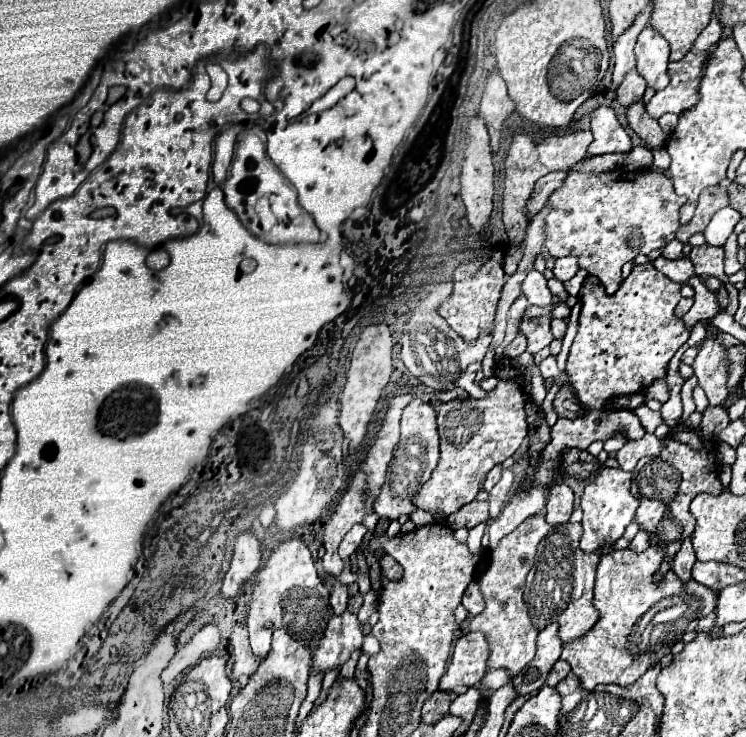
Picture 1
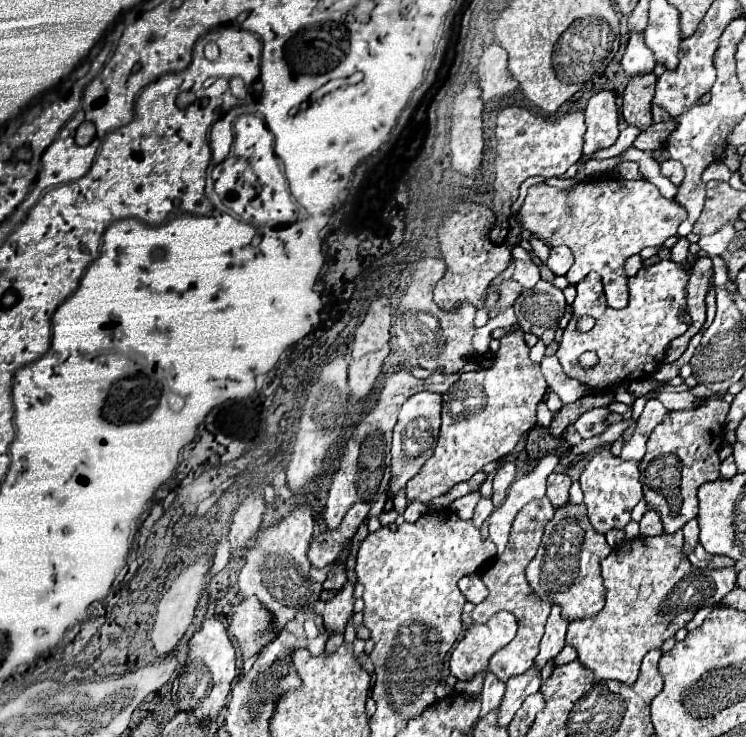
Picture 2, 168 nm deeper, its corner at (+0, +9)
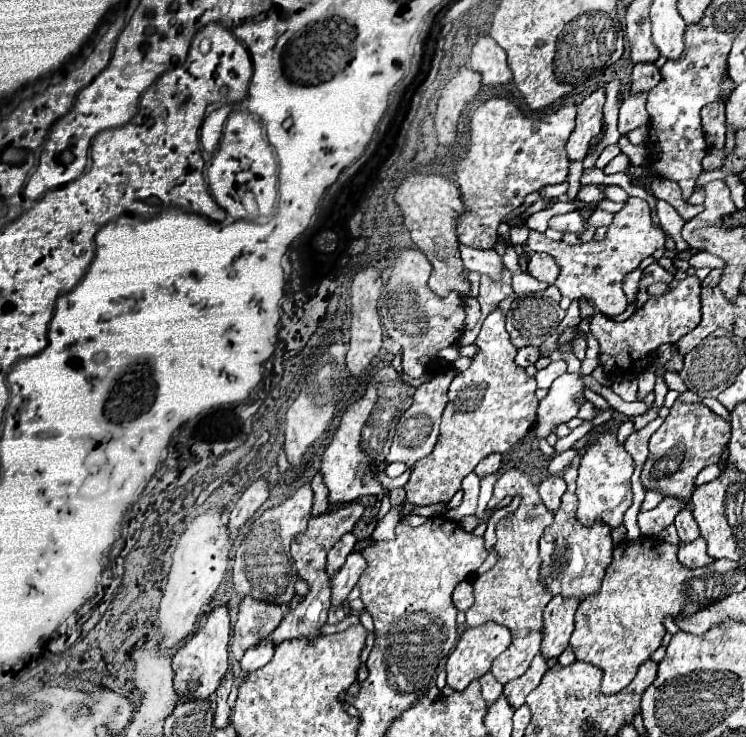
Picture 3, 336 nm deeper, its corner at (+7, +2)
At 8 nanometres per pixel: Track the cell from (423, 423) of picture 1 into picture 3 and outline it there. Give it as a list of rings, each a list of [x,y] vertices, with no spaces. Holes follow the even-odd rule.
[[[457,358],[453,362],[453,368],[447,372],[447,374],[441,374],[441,376],[435,376],[431,378],[429,382],[421,384],[415,394],[413,394],[413,404],[411,408],[401,416],[401,420],[397,422],[397,430],[395,430],[395,440],[393,440],[393,446],[390,447],[390,452],[386,457],[387,462],[405,462],[407,466],[413,466],[417,460],[425,458],[433,446],[437,444],[437,438],[439,438],[439,422],[441,422],[441,412],[447,404],[447,386],[451,384],[451,380],[465,372],[467,366],[471,364],[469,358]]]

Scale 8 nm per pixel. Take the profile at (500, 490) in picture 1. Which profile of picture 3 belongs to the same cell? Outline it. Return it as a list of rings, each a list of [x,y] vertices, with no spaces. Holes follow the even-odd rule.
[[[511,468],[505,470],[501,480],[495,484],[493,498],[489,500],[489,508],[495,508],[505,496],[519,496],[525,502],[525,518],[515,519],[521,522],[521,526],[513,526],[513,520],[499,520],[497,524],[497,544],[495,550],[499,554],[497,564],[481,574],[475,580],[475,604],[465,612],[467,626],[479,626],[489,620],[499,622],[501,626],[507,626],[511,630],[511,646],[505,650],[505,654],[499,654],[493,660],[491,672],[501,684],[507,684],[519,676],[523,676],[533,660],[533,656],[541,650],[543,640],[543,608],[553,598],[551,592],[545,588],[539,576],[541,558],[537,550],[537,542],[547,526],[553,522],[553,512],[547,510],[547,506],[541,502],[537,484],[533,484],[531,476]],[[507,530],[519,530],[519,532],[507,532]]]

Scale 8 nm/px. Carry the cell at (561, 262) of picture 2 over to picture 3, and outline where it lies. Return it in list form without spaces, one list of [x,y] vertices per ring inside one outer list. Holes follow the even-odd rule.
[[[531,254],[529,274],[541,282],[553,284],[559,274],[559,266],[555,266],[555,260],[549,254]]]

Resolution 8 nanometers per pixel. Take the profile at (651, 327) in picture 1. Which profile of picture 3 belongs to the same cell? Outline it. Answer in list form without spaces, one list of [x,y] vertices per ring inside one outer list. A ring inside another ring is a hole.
[[[687,276],[685,280],[671,282],[671,292],[663,296],[651,296],[647,304],[637,310],[629,320],[615,322],[603,316],[591,302],[581,300],[581,316],[591,318],[589,330],[599,340],[601,346],[601,366],[611,376],[629,376],[637,378],[651,366],[651,354],[661,344],[673,344],[685,334],[689,334],[701,322],[701,282],[695,276]]]

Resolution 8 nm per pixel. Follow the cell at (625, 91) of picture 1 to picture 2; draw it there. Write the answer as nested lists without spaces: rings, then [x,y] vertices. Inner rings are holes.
[[[632,33],[626,53],[622,57],[622,69],[626,77],[634,77],[638,73],[652,73],[654,71],[654,55],[650,53],[650,49],[644,45],[642,35]]]

